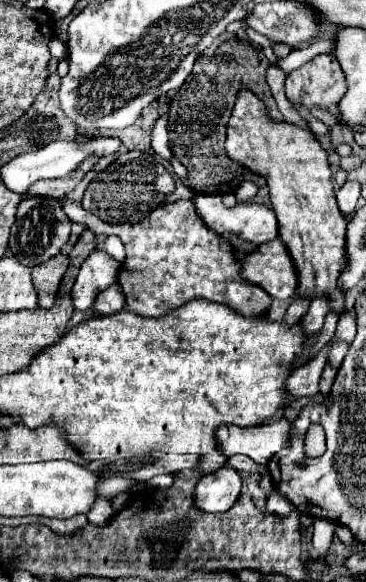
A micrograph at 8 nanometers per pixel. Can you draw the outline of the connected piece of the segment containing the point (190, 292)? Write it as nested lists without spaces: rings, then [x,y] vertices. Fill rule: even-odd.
[[[62,197],[60,203],[72,221],[80,221],[92,231],[118,235],[126,245],[126,261],[118,275],[118,283],[122,285],[126,297],[126,311],[134,311],[142,317],[164,317],[192,299],[208,299],[228,305],[242,317],[264,317],[268,313],[272,297],[260,287],[238,279],[232,245],[202,221],[192,201],[178,201],[158,207],[142,223],[116,225],[100,221],[78,201]],[[226,259],[232,259],[234,263],[226,265]]]

